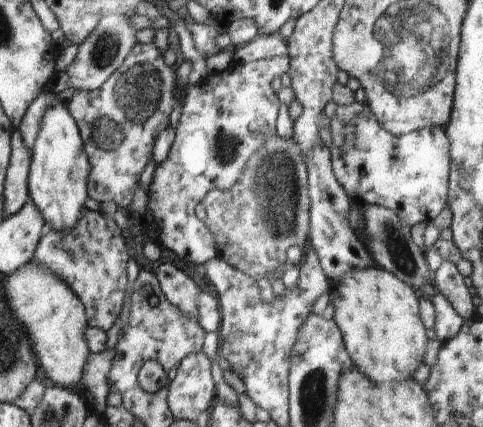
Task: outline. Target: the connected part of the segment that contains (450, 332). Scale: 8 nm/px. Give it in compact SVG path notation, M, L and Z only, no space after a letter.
M439 291L430 298L435 309L434 329L440 343L451 340L462 327L464 321L453 305Z

